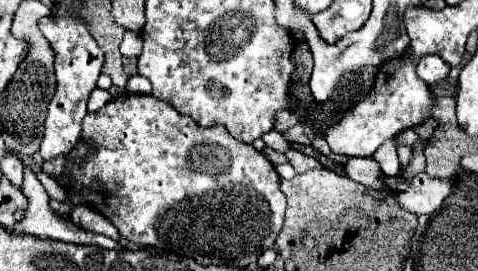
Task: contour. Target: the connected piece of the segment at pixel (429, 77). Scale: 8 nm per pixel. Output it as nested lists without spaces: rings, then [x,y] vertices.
[[[423,55],[417,61],[417,75],[427,83],[433,85],[439,79],[445,79],[449,75],[451,67],[439,57],[439,55]]]

